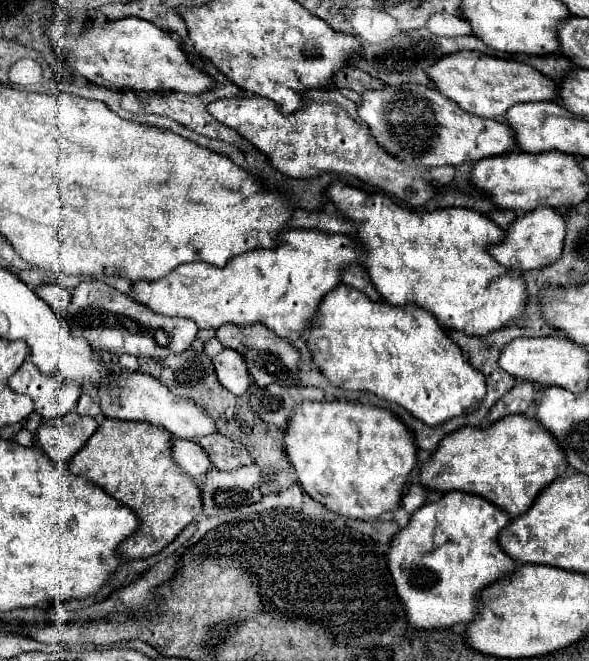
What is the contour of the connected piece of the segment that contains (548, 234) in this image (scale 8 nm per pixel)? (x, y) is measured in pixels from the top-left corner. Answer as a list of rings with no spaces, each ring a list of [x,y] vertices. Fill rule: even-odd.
[[[537,208],[533,212],[527,212],[523,218],[515,220],[513,226],[507,230],[507,240],[503,240],[497,246],[491,246],[491,256],[513,270],[535,270],[535,268],[545,268],[551,266],[559,260],[559,256],[563,254],[563,240],[567,234],[567,224],[565,224],[565,216],[559,214],[553,208]]]

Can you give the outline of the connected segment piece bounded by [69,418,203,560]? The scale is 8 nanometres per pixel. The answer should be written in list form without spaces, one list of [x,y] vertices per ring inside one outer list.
[[[105,418],[97,432],[89,438],[89,444],[85,444],[79,456],[75,454],[69,462],[71,472],[95,482],[115,500],[137,512],[141,528],[119,548],[127,560],[159,554],[179,536],[179,532],[197,522],[203,514],[199,486],[191,476],[179,470],[171,456],[171,444],[173,436],[159,426]]]

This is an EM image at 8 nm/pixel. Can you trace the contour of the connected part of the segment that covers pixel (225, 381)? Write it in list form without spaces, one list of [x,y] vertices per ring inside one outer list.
[[[225,348],[219,356],[213,358],[215,374],[223,388],[233,392],[235,396],[243,396],[251,386],[251,374],[247,372],[245,360],[239,352]]]

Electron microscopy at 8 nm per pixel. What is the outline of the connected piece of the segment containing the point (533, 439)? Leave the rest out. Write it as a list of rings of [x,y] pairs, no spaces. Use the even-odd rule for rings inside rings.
[[[519,414],[507,416],[489,428],[461,428],[441,440],[431,460],[421,468],[421,484],[433,492],[463,490],[491,500],[509,512],[511,518],[525,514],[535,496],[553,480],[567,472],[567,456],[555,436],[535,418]]]

